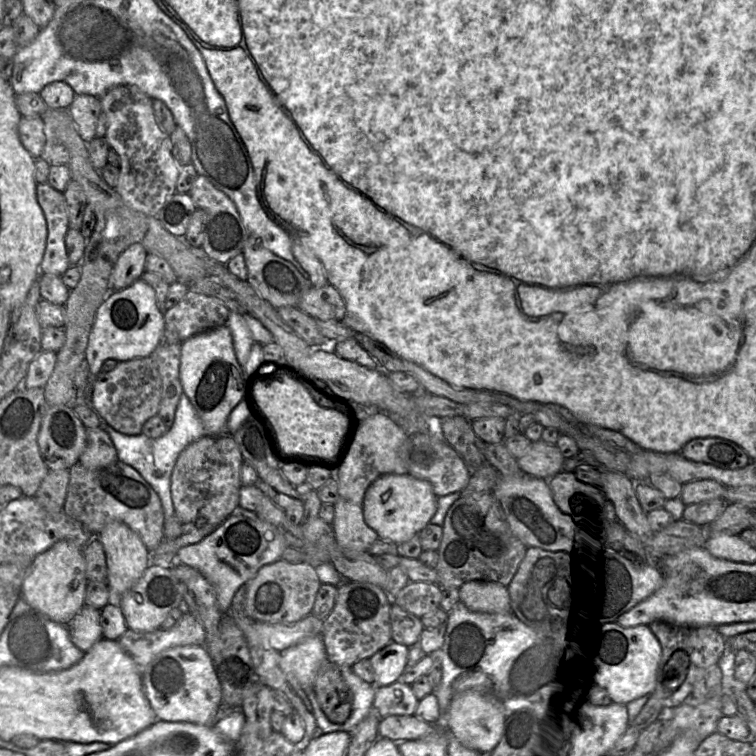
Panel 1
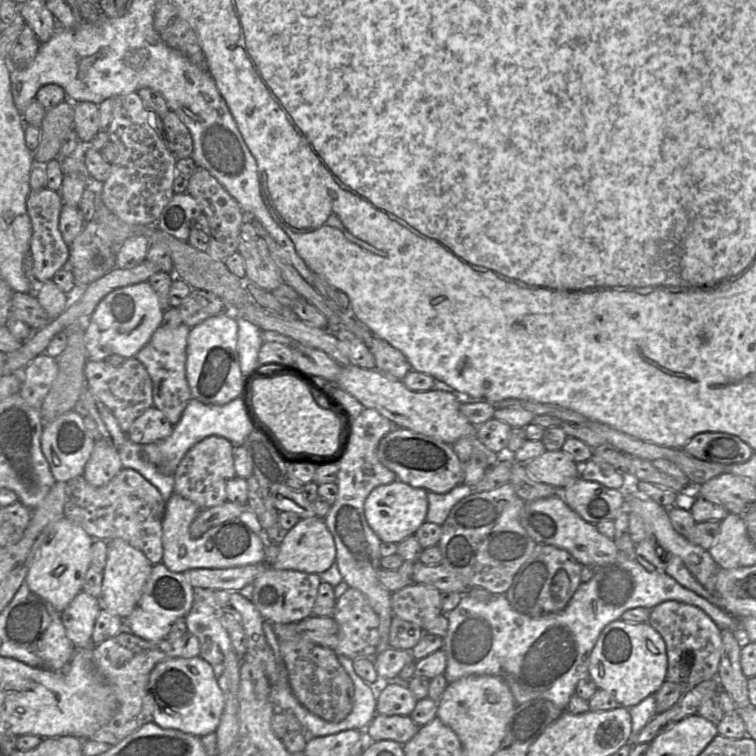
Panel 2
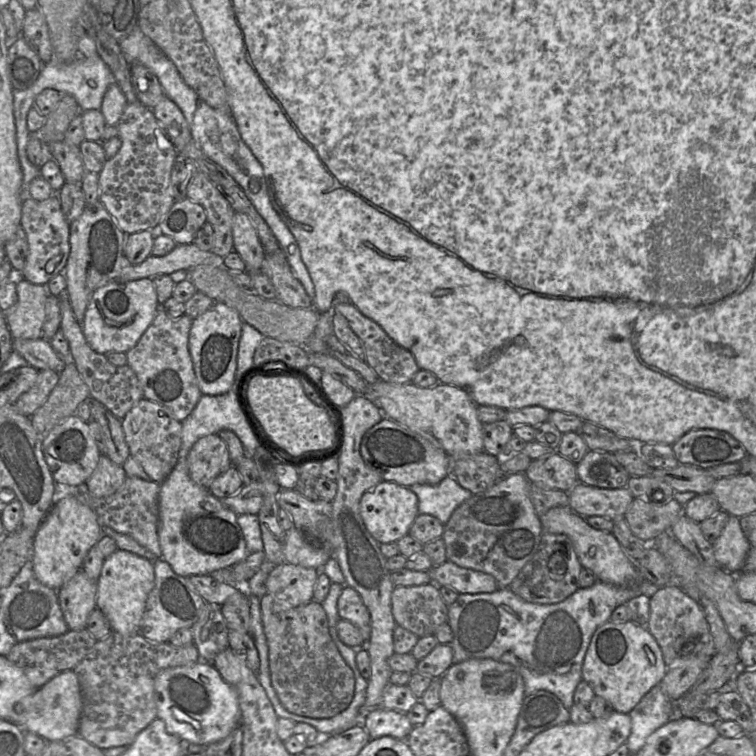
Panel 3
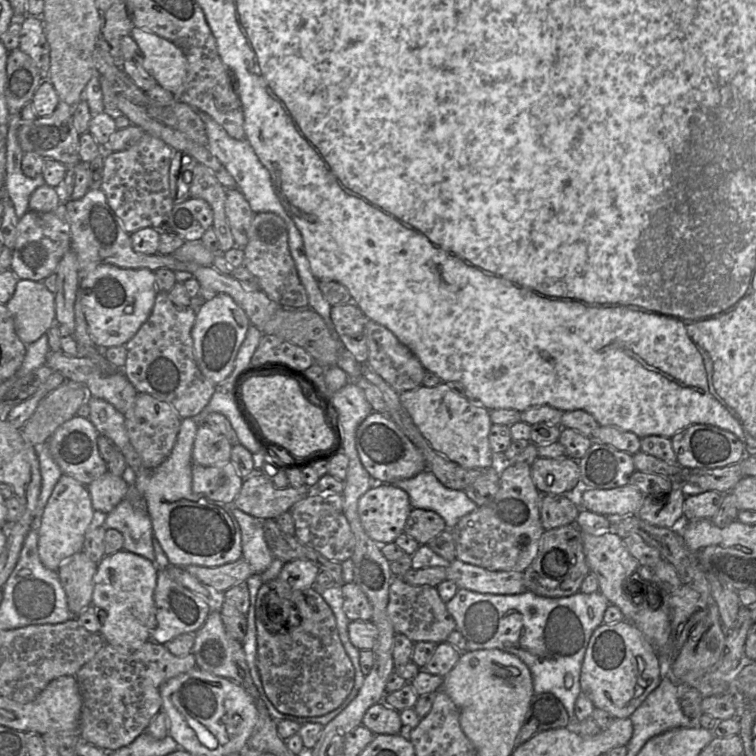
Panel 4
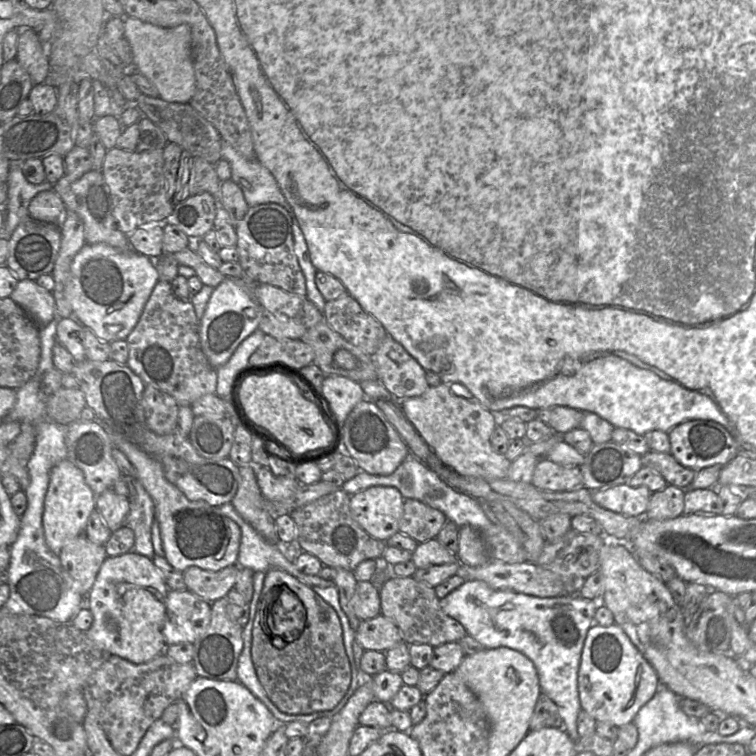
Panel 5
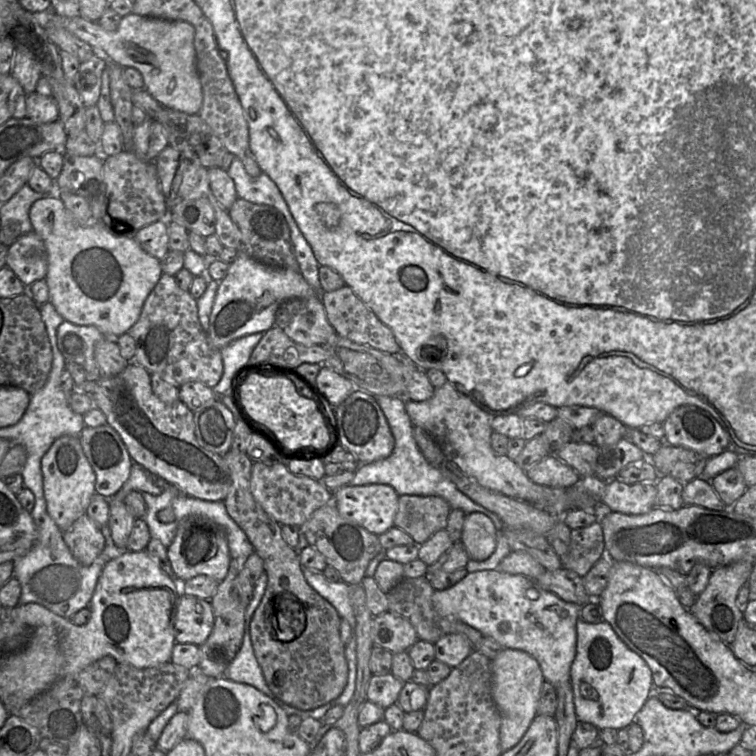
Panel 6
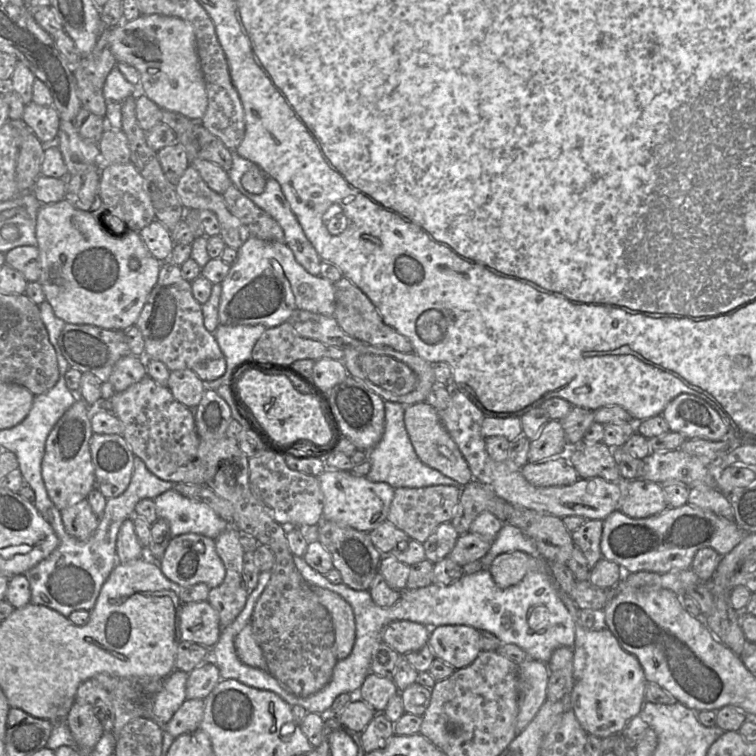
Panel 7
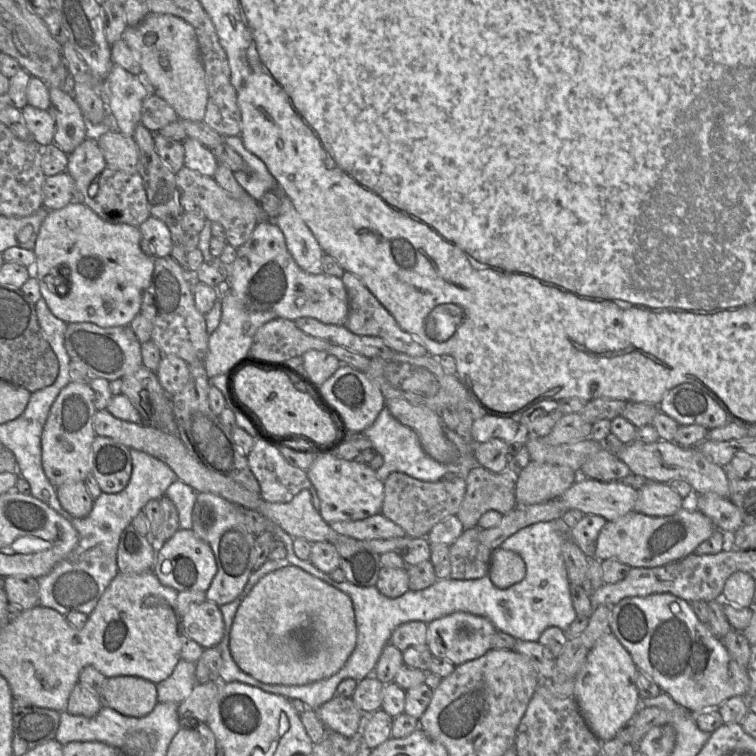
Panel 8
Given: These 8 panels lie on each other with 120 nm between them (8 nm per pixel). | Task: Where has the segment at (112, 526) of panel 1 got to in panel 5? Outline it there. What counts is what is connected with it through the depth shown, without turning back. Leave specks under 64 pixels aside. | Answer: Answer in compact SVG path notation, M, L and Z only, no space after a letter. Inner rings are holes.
M134 551L118 556L108 556L86 597L86 605L93 614L93 623L85 632L86 636L97 647L134 664L143 664L153 660L164 653L167 647L163 630L166 618L166 598L169 590L163 576L152 560L146 556Z

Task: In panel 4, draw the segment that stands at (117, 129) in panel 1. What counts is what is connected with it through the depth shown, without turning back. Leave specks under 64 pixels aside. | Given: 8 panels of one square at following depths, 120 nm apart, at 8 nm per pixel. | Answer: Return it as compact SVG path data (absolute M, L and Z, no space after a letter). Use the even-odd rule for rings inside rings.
M148 133L127 150L104 152L100 189L127 233L149 227L159 229L166 224L174 206L169 189L169 169L174 152L162 140Z

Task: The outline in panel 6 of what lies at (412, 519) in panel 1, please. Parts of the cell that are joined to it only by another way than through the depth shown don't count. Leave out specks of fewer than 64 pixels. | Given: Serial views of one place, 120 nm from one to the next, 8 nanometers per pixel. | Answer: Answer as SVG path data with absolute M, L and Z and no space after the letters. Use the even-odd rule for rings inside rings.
M346 485L333 492L341 516L379 536L394 526L399 495L390 485Z

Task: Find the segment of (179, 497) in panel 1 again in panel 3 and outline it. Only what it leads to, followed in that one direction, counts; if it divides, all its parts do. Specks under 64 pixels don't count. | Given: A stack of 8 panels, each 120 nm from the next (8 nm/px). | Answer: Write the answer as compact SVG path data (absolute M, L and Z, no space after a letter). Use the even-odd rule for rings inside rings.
M210 434L198 439L187 455L187 464L190 478L207 489L217 476L232 465L228 447L218 434Z

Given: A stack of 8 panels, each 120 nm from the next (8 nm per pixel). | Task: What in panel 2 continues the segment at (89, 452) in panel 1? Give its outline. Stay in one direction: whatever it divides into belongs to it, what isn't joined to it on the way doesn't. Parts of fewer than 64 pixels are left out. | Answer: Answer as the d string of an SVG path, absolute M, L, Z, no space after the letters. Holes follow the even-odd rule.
M103 438L95 440L83 472L86 481L95 487L104 486L122 469L118 450Z

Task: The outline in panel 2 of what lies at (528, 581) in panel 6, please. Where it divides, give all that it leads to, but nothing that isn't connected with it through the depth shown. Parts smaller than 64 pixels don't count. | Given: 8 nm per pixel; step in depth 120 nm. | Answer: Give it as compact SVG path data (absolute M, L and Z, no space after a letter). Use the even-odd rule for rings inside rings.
M619 554L611 564L595 568L593 577L579 585L563 610L543 617L531 618L518 613L505 595L493 595L487 602L462 595L459 604L445 613L448 630L442 647L447 658L444 676L448 683L471 675L495 676L505 681L517 705L544 699L565 711L571 696L575 694L578 681L588 674L591 651L603 628L610 622L620 619L628 609L636 607L652 609L668 600L697 606L713 620L719 629L729 630L737 639L740 639L741 625L738 618L683 587L665 572L648 572L634 559L633 555Z

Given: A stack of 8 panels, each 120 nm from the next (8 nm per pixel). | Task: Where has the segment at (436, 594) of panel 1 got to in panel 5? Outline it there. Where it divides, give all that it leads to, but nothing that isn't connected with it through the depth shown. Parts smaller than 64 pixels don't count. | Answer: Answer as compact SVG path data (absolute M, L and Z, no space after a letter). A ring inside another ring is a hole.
M390 577L379 588L381 614L390 619L399 629L402 639L408 645L427 644L432 648L458 642L467 635L465 628L455 619L447 616L440 606L433 587L413 577Z

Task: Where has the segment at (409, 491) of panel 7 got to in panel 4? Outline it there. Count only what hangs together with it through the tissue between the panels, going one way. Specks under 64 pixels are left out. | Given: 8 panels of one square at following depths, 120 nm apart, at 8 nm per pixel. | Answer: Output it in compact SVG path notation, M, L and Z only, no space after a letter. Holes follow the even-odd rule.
M413 508L407 518L404 533L423 545L445 529L447 528L443 518L436 512Z

